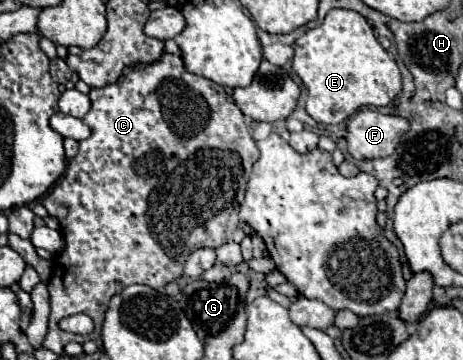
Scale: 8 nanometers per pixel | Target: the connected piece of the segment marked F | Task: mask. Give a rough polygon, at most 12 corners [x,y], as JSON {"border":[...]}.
{"border":[[363,108],[347,122],[355,160],[387,158],[409,124]]}

